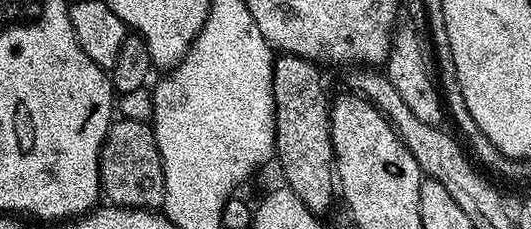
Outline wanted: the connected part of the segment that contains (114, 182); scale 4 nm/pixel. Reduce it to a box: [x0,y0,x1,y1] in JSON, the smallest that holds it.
[98,118,164,209]

